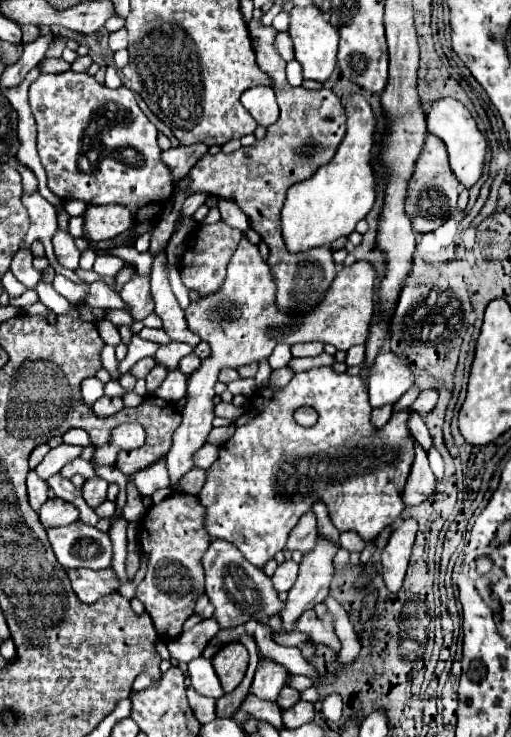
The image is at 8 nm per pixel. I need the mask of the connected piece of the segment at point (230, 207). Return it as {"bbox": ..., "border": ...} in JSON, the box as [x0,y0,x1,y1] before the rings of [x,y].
{"bbox":[217,199,249,231],"border":[[[217,199],[217,207],[221,211],[221,217],[227,225],[239,229],[239,231],[247,231],[249,229],[249,217],[241,211],[241,207],[237,207],[237,203],[233,203],[231,199]]]}

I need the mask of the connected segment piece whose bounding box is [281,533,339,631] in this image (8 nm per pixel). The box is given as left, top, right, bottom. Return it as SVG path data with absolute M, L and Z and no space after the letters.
M317 533L315 549L303 555L303 561L299 563L297 581L289 591L285 609L281 613L285 631L293 631L293 621L303 611L311 609L315 603L327 597L331 579L335 575L333 557L337 555L337 551L339 551L339 545L335 541Z

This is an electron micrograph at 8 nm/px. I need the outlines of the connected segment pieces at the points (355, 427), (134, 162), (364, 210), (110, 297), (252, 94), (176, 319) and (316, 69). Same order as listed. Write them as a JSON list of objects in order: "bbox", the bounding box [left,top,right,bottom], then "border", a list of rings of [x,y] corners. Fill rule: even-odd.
[{"bbox":[197,367,413,567],"border":[[[331,367],[295,373],[283,389],[257,389],[251,401],[263,401],[263,415],[243,427],[237,427],[233,439],[219,447],[219,457],[209,469],[205,469],[205,485],[197,495],[199,503],[205,507],[205,529],[211,539],[233,543],[249,563],[263,567],[277,551],[285,547],[289,531],[317,499],[327,503],[329,517],[339,531],[355,529],[365,541],[375,539],[383,527],[397,521],[405,507],[401,491],[413,463],[413,437],[407,429],[409,411],[395,415],[383,429],[375,431],[369,423],[371,405],[361,377],[335,373]],[[301,405],[309,405],[319,413],[319,421],[311,429],[297,425],[293,419],[293,411]]]},{"bbox":[29,73,175,253],"border":[[[41,73],[35,83],[29,87],[29,105],[37,121],[37,153],[47,171],[49,189],[61,199],[79,199],[87,205],[109,205],[117,203],[131,211],[133,223],[147,223],[147,231],[141,233],[135,241],[135,249],[145,253],[153,235],[153,227],[161,221],[161,213],[167,199],[173,195],[175,185],[171,169],[161,161],[161,147],[157,145],[157,129],[145,117],[135,101],[135,93],[121,85],[119,89],[109,89],[95,81],[89,73]]]},{"bbox":[281,95,375,253],"border":[[[353,95],[347,101],[345,109],[347,109],[347,133],[345,133],[341,145],[337,147],[335,157],[327,165],[319,167],[313,177],[291,185],[287,191],[287,199],[285,199],[285,205],[281,211],[281,223],[283,223],[283,241],[285,241],[285,247],[289,249],[289,253],[301,253],[301,251],[307,251],[309,247],[329,245],[339,237],[351,235],[357,221],[369,213],[369,209],[375,201],[375,177],[373,177],[373,169],[369,165],[369,149],[373,145],[375,117],[363,95]]]},{"bbox":[85,281,127,309],"border":[[[95,281],[95,283],[90,284],[85,303],[91,305],[91,307],[99,307],[99,309],[111,309],[111,307],[115,307],[115,309],[127,309],[127,305],[121,301],[119,293],[115,293],[103,281]]]},{"bbox":[241,85,279,127],"border":[[[257,85],[247,89],[241,95],[241,103],[261,127],[269,127],[279,119],[279,107],[271,87]]]},{"bbox":[151,253,201,347],"border":[[[165,253],[157,255],[157,259],[153,261],[153,269],[151,269],[151,295],[153,295],[153,301],[155,301],[155,313],[161,317],[163,331],[171,339],[185,341],[185,343],[195,347],[201,339],[187,329],[185,313],[179,307],[175,295],[171,293],[169,279],[167,279],[167,275],[163,271],[165,269],[165,261],[167,261]]]},{"bbox":[289,5,337,83],"border":[[[307,5],[307,7],[293,7],[291,13],[291,25],[289,25],[289,35],[293,39],[293,47],[295,47],[295,59],[301,63],[303,67],[303,75],[305,79],[315,79],[319,83],[327,81],[329,75],[335,69],[335,55],[337,55],[337,29],[323,19],[321,11],[315,5]]]}]

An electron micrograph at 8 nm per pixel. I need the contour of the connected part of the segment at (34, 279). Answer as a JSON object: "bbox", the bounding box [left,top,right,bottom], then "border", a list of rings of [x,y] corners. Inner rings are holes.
{"bbox":[10,249,41,289],"border":[[[19,249],[17,255],[13,257],[13,263],[10,265],[11,273],[13,273],[13,275],[17,277],[17,281],[21,281],[27,289],[33,289],[33,287],[39,283],[39,279],[41,279],[41,273],[33,269],[31,261],[33,261],[31,251],[29,251],[29,249]]]}

